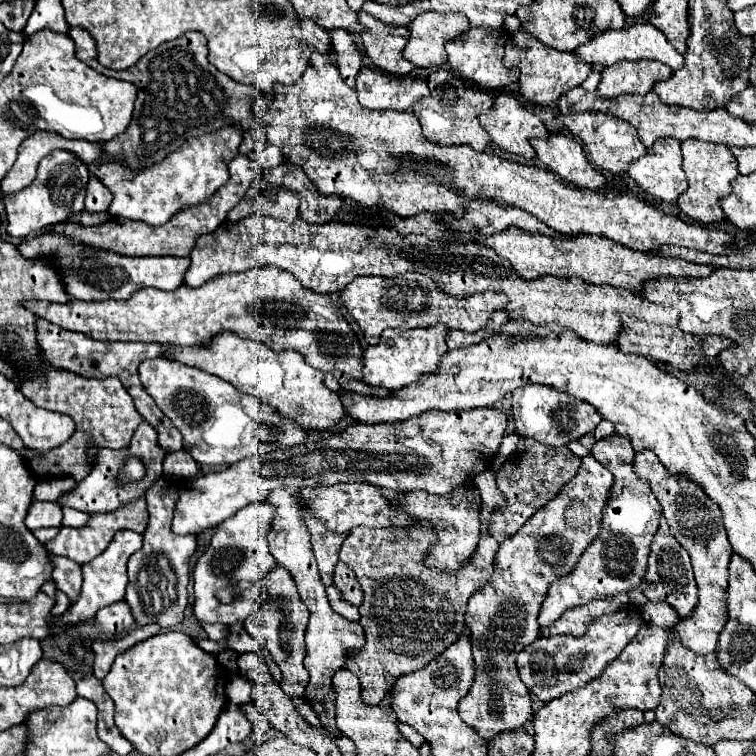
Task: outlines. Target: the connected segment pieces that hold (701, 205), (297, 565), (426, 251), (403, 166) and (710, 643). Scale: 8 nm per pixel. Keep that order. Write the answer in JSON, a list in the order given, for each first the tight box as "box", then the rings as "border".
[{"box":[677,139,739,225],"border":[[[687,139],[687,143],[681,143],[683,149],[683,171],[687,173],[689,187],[683,195],[679,195],[677,205],[685,215],[691,219],[711,225],[725,219],[723,209],[719,207],[719,199],[731,191],[731,181],[739,175],[735,157],[729,147],[725,145],[711,145],[697,139]]]},{"box":[267,489,365,733],"border":[[[275,489],[267,497],[267,501],[275,507],[275,519],[273,527],[269,531],[269,547],[271,555],[279,565],[291,571],[293,579],[297,581],[299,595],[303,603],[307,605],[311,617],[309,625],[305,631],[305,643],[307,643],[307,653],[305,653],[305,669],[309,671],[309,683],[307,683],[307,703],[313,707],[313,711],[319,715],[321,725],[331,731],[339,733],[335,727],[335,695],[331,691],[331,677],[337,669],[345,667],[345,653],[347,651],[357,651],[365,643],[363,627],[359,623],[351,623],[339,613],[335,613],[327,601],[325,595],[325,585],[319,579],[319,571],[315,567],[315,555],[311,549],[311,533],[307,531],[307,525],[303,523],[303,511],[297,503],[297,497],[291,495],[285,489]]]},{"box":[185,215,679,345],"border":[[[251,215],[237,223],[225,221],[215,233],[201,235],[195,249],[191,251],[191,267],[185,275],[185,285],[199,287],[221,273],[249,271],[261,265],[275,265],[295,275],[305,287],[317,293],[341,291],[353,277],[381,275],[395,277],[405,271],[419,271],[429,275],[443,291],[453,297],[465,297],[481,291],[501,291],[509,297],[507,313],[511,319],[527,319],[535,325],[547,327],[557,335],[563,331],[575,331],[581,339],[611,345],[615,335],[619,335],[621,313],[635,315],[651,323],[677,325],[679,311],[673,307],[653,305],[625,289],[613,285],[591,285],[583,279],[571,277],[537,277],[525,281],[515,275],[507,259],[495,255],[489,247],[481,243],[439,243],[425,235],[401,237],[397,231],[383,225],[363,225],[363,223],[341,223],[329,221],[323,225],[307,225],[295,221],[287,225],[283,221]]]},{"box":[253,55,735,255],"border":[[[311,55],[309,67],[303,73],[303,77],[289,87],[275,83],[273,103],[265,105],[265,97],[261,95],[253,104],[253,113],[258,124],[266,127],[267,141],[277,145],[289,163],[299,165],[307,173],[307,177],[315,183],[319,193],[353,199],[363,207],[381,207],[403,217],[417,215],[423,211],[435,215],[443,211],[451,211],[459,219],[463,215],[465,203],[471,197],[485,197],[485,199],[495,199],[499,203],[509,203],[513,207],[525,209],[559,233],[599,235],[645,253],[647,251],[655,253],[659,251],[661,245],[669,243],[669,245],[681,245],[697,251],[723,255],[723,251],[729,251],[729,243],[731,245],[735,243],[733,237],[727,235],[725,231],[717,231],[713,227],[699,227],[679,217],[665,215],[663,211],[647,205],[635,195],[613,195],[613,193],[577,189],[547,169],[499,159],[497,155],[475,153],[469,145],[449,145],[449,147],[435,145],[421,135],[421,127],[413,111],[397,113],[397,111],[363,109],[357,101],[357,93],[343,83],[333,55]]]},{"box":[633,451,733,655],"border":[[[641,451],[635,455],[633,469],[643,479],[649,483],[653,495],[663,507],[663,515],[669,523],[671,535],[681,543],[683,549],[687,549],[691,563],[693,563],[693,573],[695,581],[699,587],[699,603],[691,615],[681,617],[675,627],[669,629],[675,639],[679,639],[687,649],[695,651],[697,655],[707,655],[713,653],[717,647],[717,637],[719,631],[723,629],[727,621],[727,603],[725,603],[725,589],[727,589],[727,565],[733,555],[733,549],[727,541],[727,533],[723,527],[723,515],[711,499],[707,499],[707,493],[693,483],[691,479],[683,475],[671,475],[659,459],[651,451]]]}]

